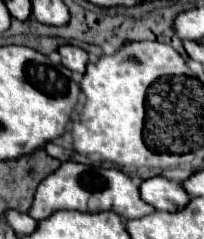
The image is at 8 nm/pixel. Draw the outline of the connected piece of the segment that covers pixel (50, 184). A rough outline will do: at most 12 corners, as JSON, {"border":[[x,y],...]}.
{"border":[[61,163],[39,183],[29,215],[61,209],[155,211],[123,171]]}

